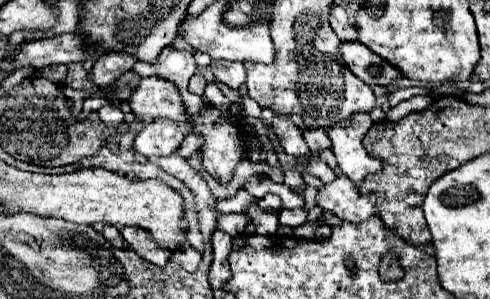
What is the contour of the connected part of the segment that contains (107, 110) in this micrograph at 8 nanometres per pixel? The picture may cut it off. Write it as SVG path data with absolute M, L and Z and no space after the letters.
M104 106L98 110L99 117L108 126L118 126L124 122L124 113L116 106Z

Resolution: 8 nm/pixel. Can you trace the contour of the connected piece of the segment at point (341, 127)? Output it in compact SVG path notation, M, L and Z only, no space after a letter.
M354 113L348 123L336 123L328 131L338 165L354 185L360 185L366 175L382 169L382 159L370 157L362 145L362 137L370 127L372 119L368 113Z

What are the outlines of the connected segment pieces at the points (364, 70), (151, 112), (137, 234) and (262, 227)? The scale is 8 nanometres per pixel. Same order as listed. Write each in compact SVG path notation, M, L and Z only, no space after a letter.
M354 41L354 43L342 43L340 47L342 57L348 65L348 69L360 77L364 83L372 85L390 85L392 81L396 81L398 77L402 77L402 73L386 63L386 59L380 59L380 55L374 55L366 45Z
M152 75L140 81L138 89L128 99L132 113L136 119L150 123L160 117L168 117L180 125L184 133L188 133L190 123L178 87L160 75Z
M122 227L120 229L124 241L128 243L130 249L134 249L142 259L154 263L154 265L166 265L170 259L170 251L158 247L158 243L148 235L146 229L142 227Z
M252 205L246 209L246 213L252 217L252 223L256 225L258 235L274 235L278 227L278 215L264 213L258 205Z

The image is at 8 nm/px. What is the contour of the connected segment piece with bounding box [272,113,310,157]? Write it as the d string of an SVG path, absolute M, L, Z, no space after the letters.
M276 113L272 119L272 127L276 137L280 139L280 145L284 147L286 153L298 157L298 155L310 155L310 149L302 137L302 131L292 123L290 115Z

